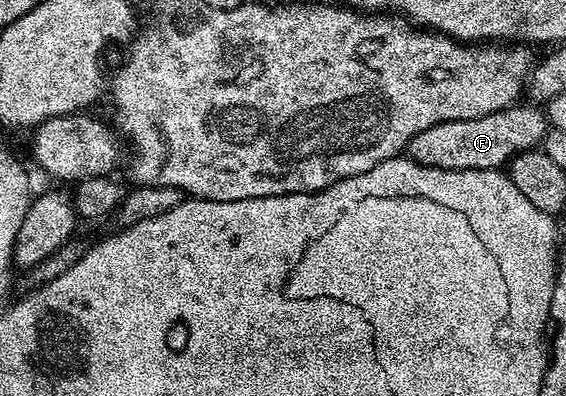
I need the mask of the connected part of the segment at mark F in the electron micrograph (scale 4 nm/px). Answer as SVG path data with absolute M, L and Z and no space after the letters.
M517 103L482 119L454 119L426 127L408 144L406 153L427 169L500 169L519 153L535 150L549 131L545 110L532 103Z

